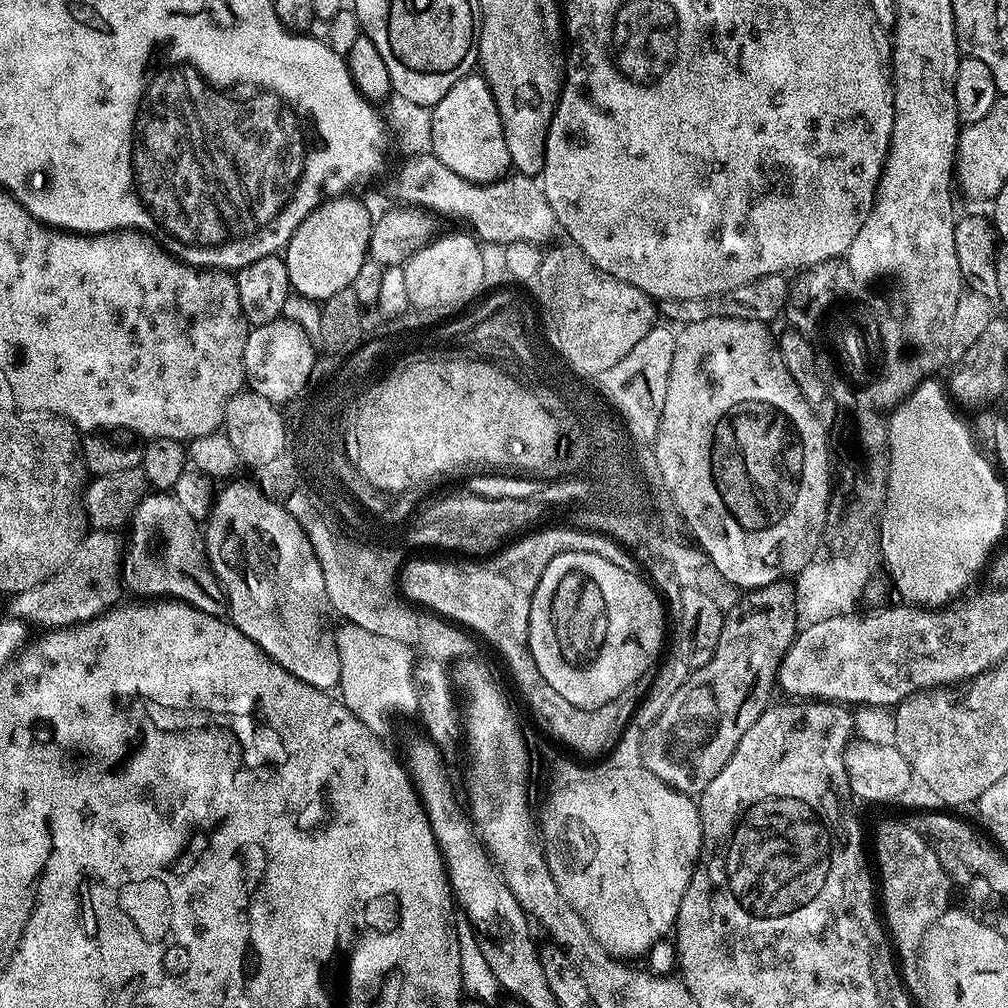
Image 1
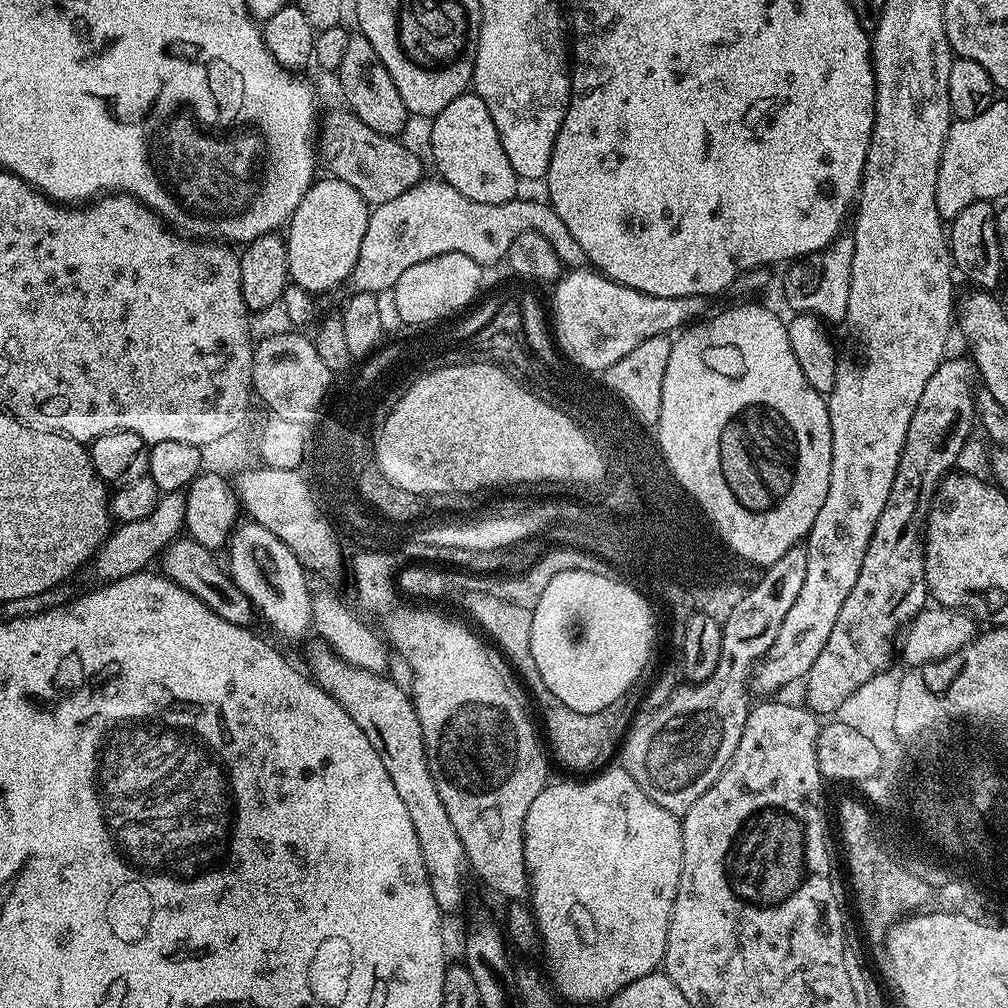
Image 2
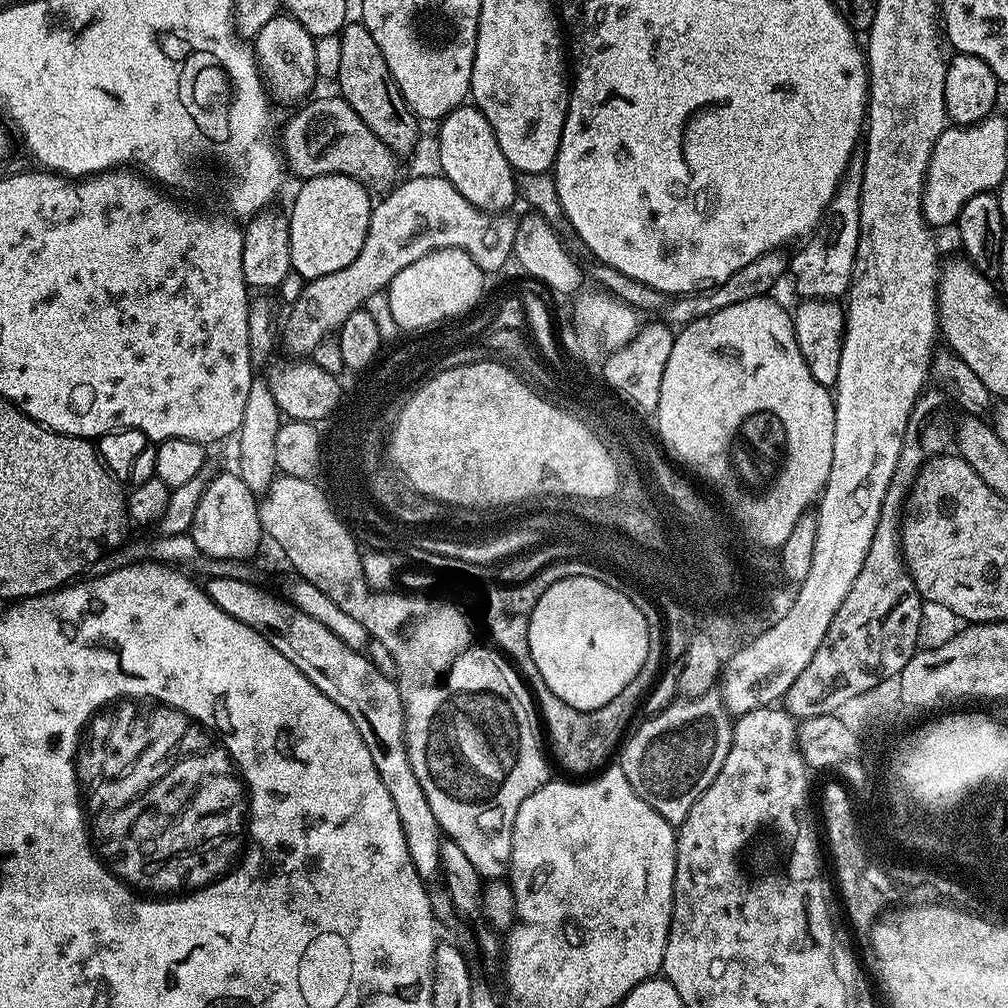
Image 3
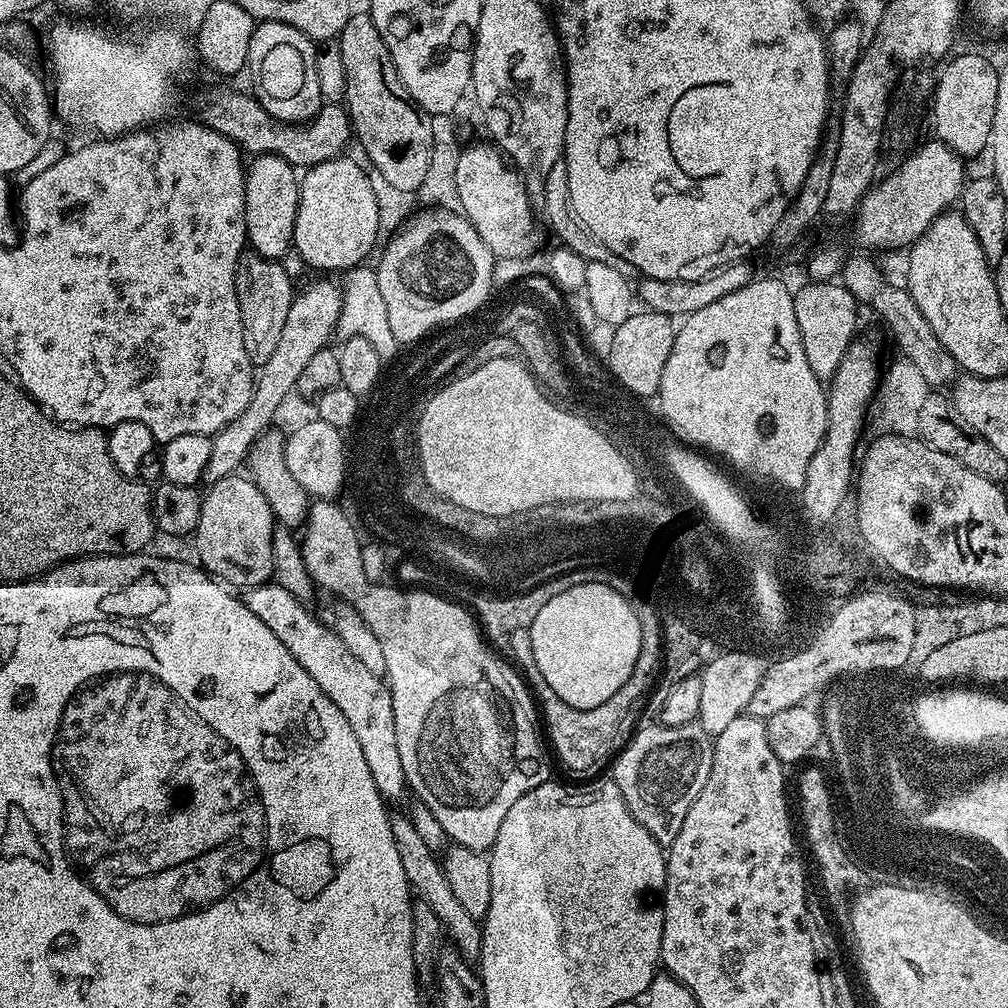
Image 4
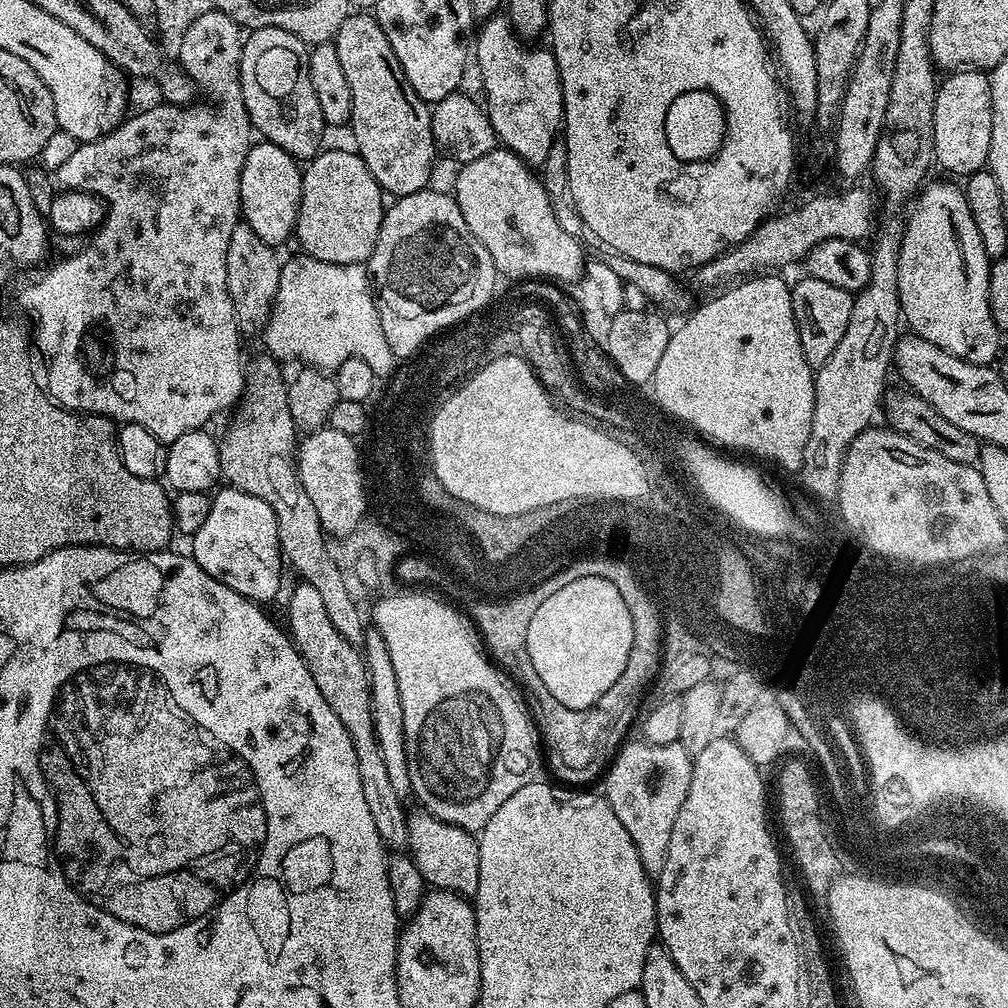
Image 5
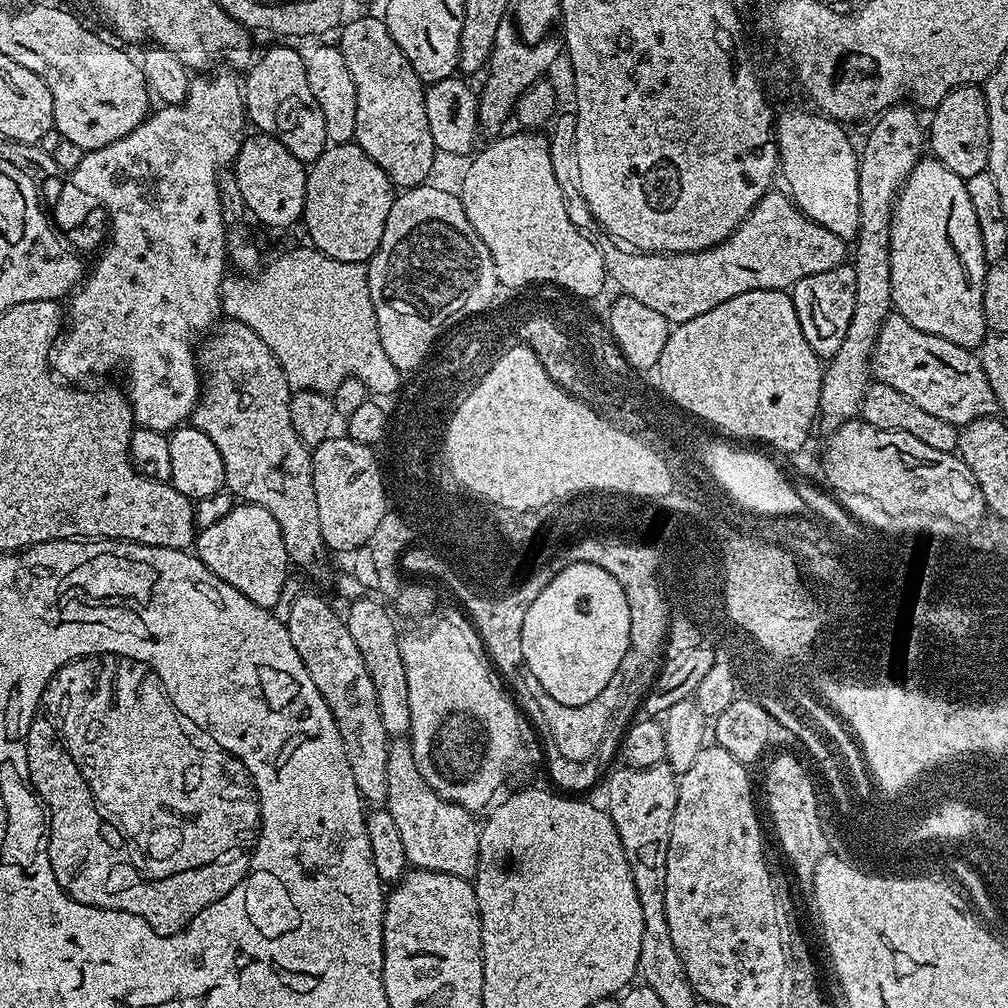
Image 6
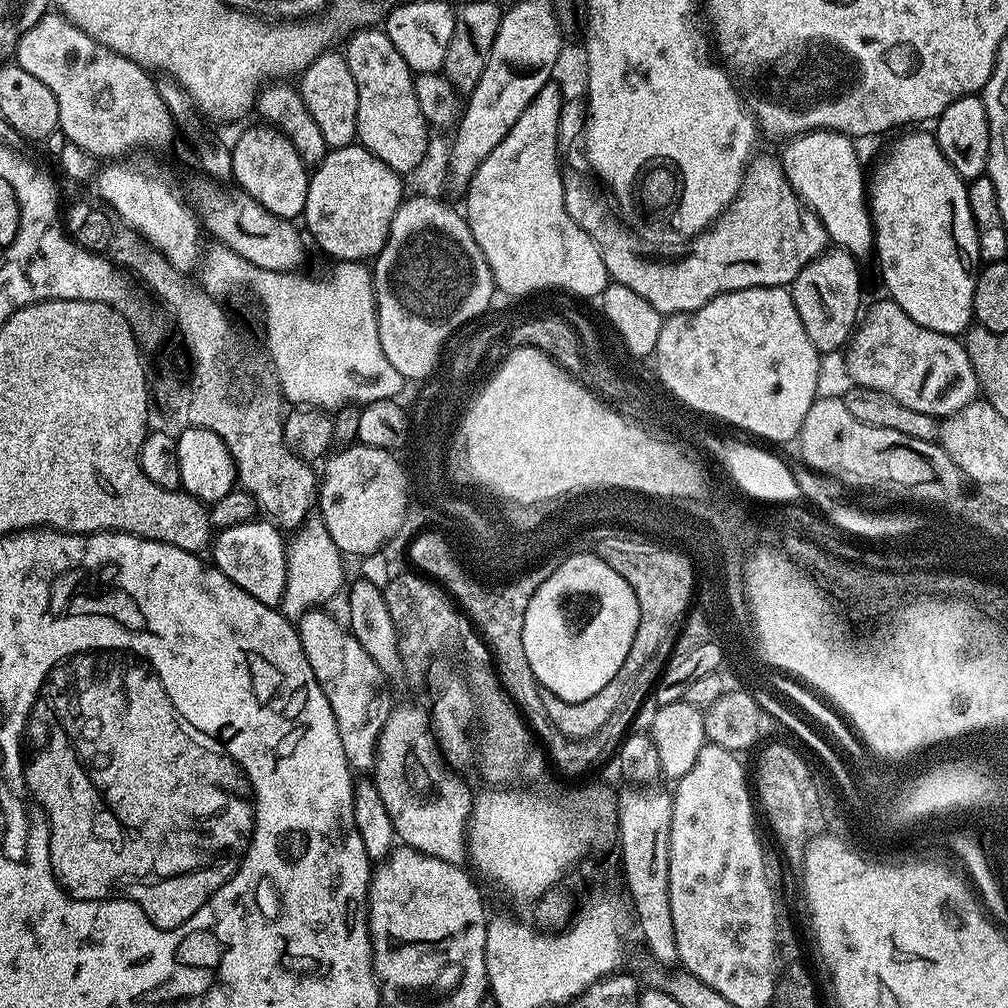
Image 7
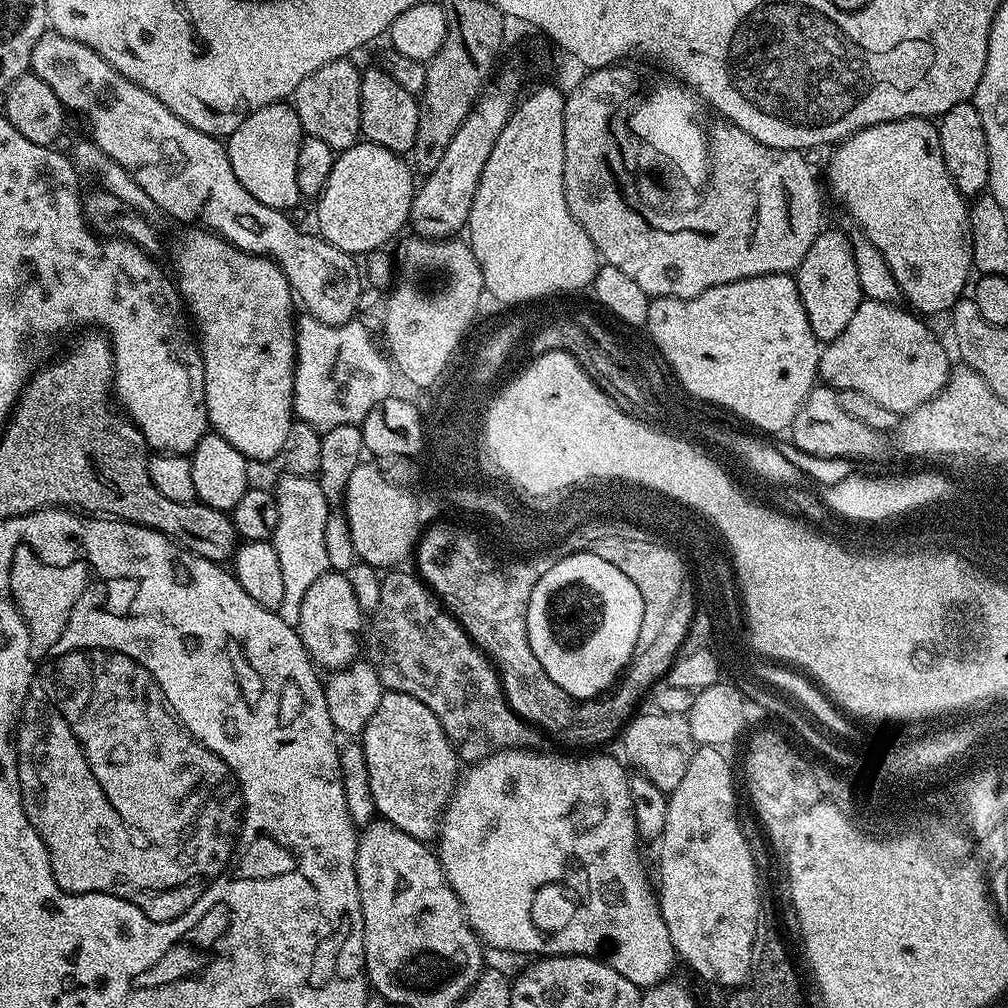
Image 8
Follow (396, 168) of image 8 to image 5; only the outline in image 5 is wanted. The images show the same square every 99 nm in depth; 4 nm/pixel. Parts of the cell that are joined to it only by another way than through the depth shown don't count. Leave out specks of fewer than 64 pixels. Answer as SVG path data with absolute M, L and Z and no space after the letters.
M332 148L329 152L321 151L307 161L302 175L304 177L302 198L294 229L295 239L300 239L300 244L304 247L301 249L307 255L313 256L315 260L331 264L364 264L367 262L378 242L386 207L386 196L374 178L374 174L370 174L360 153L355 150L343 152L340 148Z

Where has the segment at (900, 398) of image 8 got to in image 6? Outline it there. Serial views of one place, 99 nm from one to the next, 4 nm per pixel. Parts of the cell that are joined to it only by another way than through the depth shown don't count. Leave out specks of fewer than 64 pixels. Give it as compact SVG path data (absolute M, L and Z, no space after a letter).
M890 314L886 322L882 322L882 330L872 351L870 372L879 383L894 386L898 394L906 394L906 398L910 398L914 406L922 406L922 410L938 418L946 418L946 422L957 426L981 420L983 416L996 416L998 412L994 390L991 389L990 382L983 373L979 355L975 351L954 346L954 342L946 342L946 338L926 334L918 330L918 326L906 322L906 318L902 318L899 314Z

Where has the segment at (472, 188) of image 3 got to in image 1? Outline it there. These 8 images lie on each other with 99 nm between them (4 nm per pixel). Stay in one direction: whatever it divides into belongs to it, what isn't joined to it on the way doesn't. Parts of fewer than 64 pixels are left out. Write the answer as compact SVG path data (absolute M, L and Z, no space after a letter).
M483 75L464 76L449 92L431 108L432 114L432 155L454 170L471 184L495 184L509 175L512 163L510 150L506 150L506 134L502 130L502 118L494 102L494 94Z

